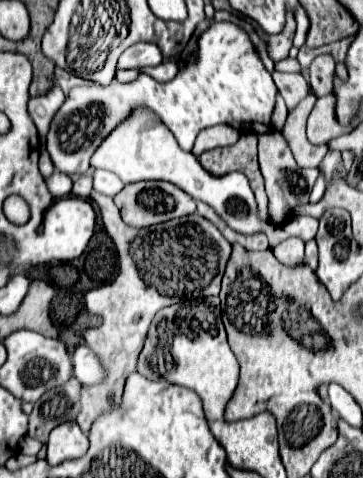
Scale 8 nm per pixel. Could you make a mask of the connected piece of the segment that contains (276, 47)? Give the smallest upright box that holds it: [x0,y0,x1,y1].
[261,16,295,62]

